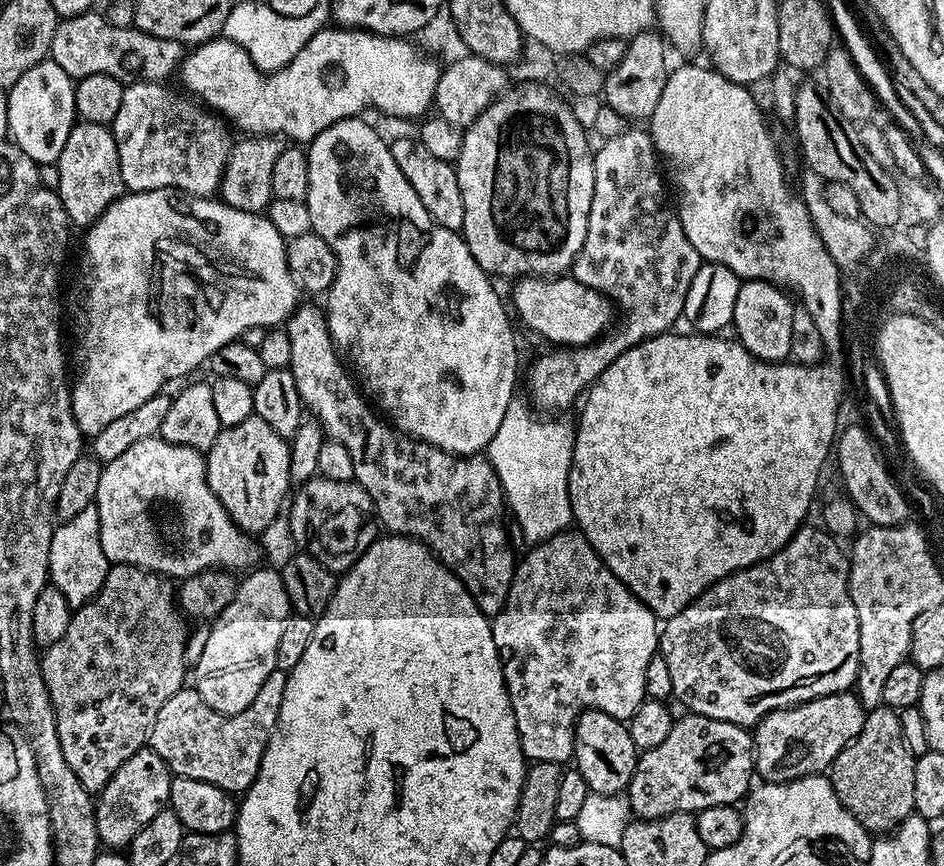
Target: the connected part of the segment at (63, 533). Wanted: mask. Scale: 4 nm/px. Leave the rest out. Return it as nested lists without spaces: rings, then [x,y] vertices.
[[[95,504],[86,506],[74,518],[63,521],[53,531],[50,542],[50,562],[48,575],[51,587],[60,591],[66,598],[68,607],[75,610],[87,604],[102,586],[110,567],[106,554],[102,554],[102,538],[100,537],[100,519]]]

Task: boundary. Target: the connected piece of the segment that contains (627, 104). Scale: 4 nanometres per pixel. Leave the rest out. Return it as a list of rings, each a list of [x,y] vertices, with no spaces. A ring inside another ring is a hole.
[[[655,31],[640,32],[631,37],[622,62],[615,67],[614,71],[607,73],[604,79],[605,105],[614,109],[616,113],[622,114],[626,120],[651,119],[668,77],[666,52],[668,53],[668,48],[663,37]]]

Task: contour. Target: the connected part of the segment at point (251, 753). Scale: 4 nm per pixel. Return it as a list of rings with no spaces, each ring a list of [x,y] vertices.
[[[272,672],[270,678],[262,682],[262,690],[254,694],[254,702],[233,716],[223,716],[206,706],[195,687],[182,687],[166,698],[166,706],[158,710],[158,718],[154,718],[154,726],[148,735],[147,747],[158,754],[162,762],[166,762],[173,777],[194,778],[233,794],[243,794],[256,780],[262,766],[262,754],[266,754],[270,734],[278,722],[287,681],[288,673]]]

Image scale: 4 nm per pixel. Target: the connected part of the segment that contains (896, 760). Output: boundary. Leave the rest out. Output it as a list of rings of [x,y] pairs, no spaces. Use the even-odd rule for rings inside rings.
[[[881,706],[865,715],[860,733],[834,758],[830,779],[842,806],[858,818],[869,834],[887,834],[915,813],[915,765],[916,757],[906,746],[906,738],[902,738],[899,711]]]

